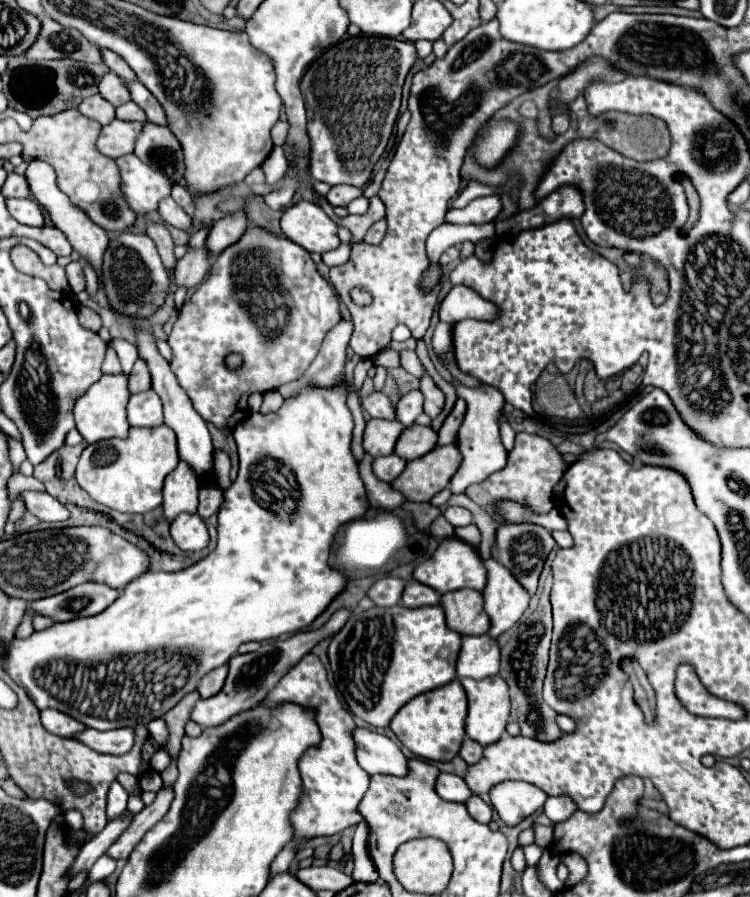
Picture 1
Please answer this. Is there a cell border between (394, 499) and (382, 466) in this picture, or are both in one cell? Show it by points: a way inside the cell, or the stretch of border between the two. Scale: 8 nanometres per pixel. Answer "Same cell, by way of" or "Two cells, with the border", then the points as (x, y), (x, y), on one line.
Two cells, with the border (373, 458), (371, 468), (374, 472), (374, 475), (378, 479), (380, 479), (380, 481), (385, 481), (386, 483), (390, 484)

